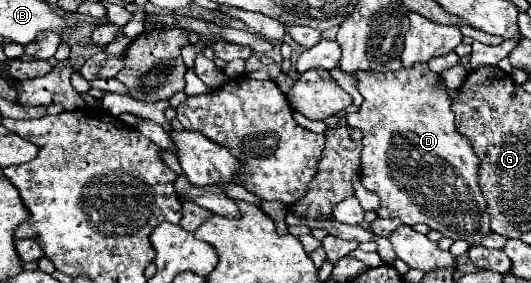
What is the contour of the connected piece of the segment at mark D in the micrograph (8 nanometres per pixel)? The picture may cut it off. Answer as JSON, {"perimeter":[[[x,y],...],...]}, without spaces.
{"perimeter":[[[417,63],[411,69],[401,67],[389,73],[377,71],[355,71],[351,73],[357,81],[357,89],[363,95],[365,103],[357,113],[347,115],[347,125],[363,131],[363,151],[361,151],[361,183],[375,191],[381,199],[381,207],[377,209],[379,217],[397,217],[405,225],[425,223],[431,229],[441,231],[445,237],[453,241],[463,239],[467,243],[477,243],[489,229],[489,215],[485,199],[477,189],[477,167],[479,159],[473,153],[469,141],[461,137],[453,123],[451,97],[447,93],[445,83],[433,71],[429,71],[427,63]]]}

